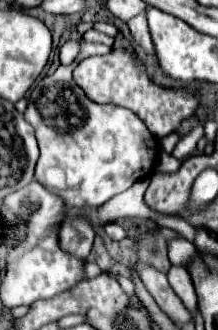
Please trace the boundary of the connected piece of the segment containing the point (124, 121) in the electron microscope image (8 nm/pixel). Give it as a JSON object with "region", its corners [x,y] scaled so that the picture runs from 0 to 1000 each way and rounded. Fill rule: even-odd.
{"region":[[[344,179],[307,203],[271,203],[243,227],[216,227],[170,252],[170,264],[142,276],[115,361],[151,379],[188,458],[188,476],[161,506],[161,542],[197,567],[216,567],[216,579],[271,591],[307,627],[408,633],[472,621],[518,591],[619,561],[647,536],[693,530],[720,494],[729,439],[674,379],[638,367],[610,336],[537,318],[454,318],[399,300],[399,288],[381,288],[372,264],[335,245],[326,227],[353,191],[362,179]]]}

